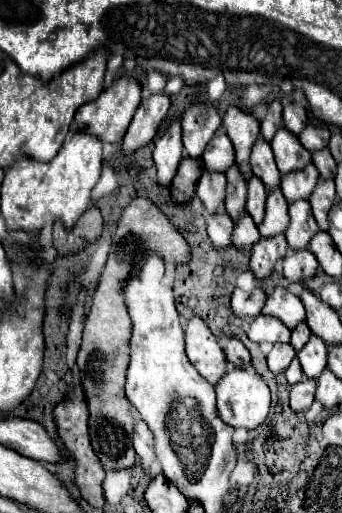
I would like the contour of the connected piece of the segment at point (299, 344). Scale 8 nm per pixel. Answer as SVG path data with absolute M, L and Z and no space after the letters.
M302 321L296 329L292 329L292 341L290 343L298 351L298 349L304 347L304 343L308 341L308 337L310 337L310 327L308 327L306 321Z

